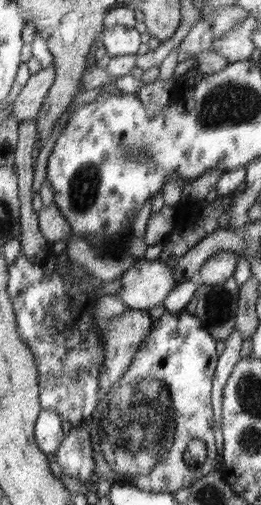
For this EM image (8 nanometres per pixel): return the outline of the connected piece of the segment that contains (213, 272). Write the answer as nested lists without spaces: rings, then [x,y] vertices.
[[[220,251],[210,257],[191,280],[197,285],[223,283],[223,281],[233,277],[238,263],[237,260],[238,257],[234,256],[232,252]]]

